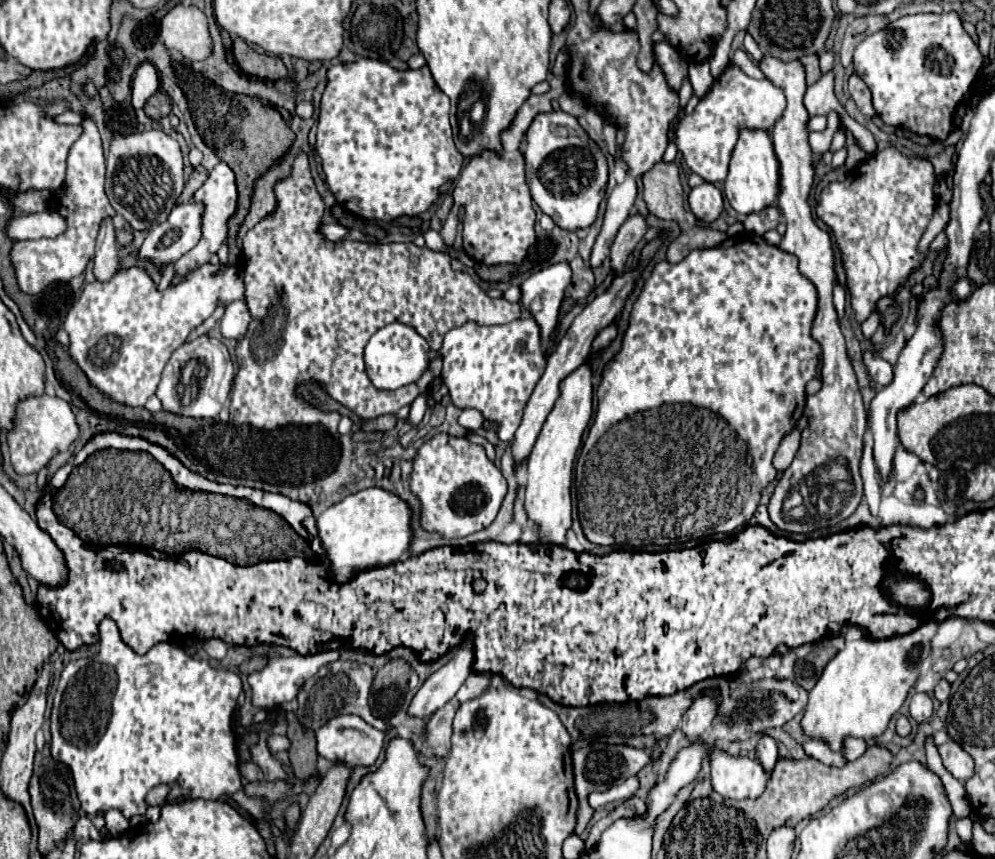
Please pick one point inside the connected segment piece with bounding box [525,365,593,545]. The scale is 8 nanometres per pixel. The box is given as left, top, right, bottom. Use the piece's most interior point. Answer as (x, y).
(548, 503)

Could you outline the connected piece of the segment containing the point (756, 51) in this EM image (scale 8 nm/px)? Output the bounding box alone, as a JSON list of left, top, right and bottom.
[745,33,763,63]

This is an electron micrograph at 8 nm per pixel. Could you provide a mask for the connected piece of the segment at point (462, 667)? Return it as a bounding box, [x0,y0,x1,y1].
[409,633,475,717]

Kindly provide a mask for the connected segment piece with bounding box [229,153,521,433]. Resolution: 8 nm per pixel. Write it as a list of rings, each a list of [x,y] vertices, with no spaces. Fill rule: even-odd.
[[[299,153],[295,157],[291,175],[283,181],[277,181],[273,191],[277,199],[275,211],[261,219],[253,229],[249,229],[243,239],[241,269],[245,283],[245,301],[253,319],[235,349],[239,369],[231,389],[229,407],[231,421],[235,425],[253,425],[257,429],[271,431],[283,425],[321,423],[327,427],[327,431],[335,433],[339,417],[333,417],[333,413],[323,413],[311,403],[299,401],[299,395],[295,391],[303,381],[321,383],[335,401],[351,409],[361,419],[375,419],[389,413],[395,415],[401,407],[411,405],[417,395],[425,393],[427,385],[435,377],[439,377],[441,363],[437,357],[433,357],[429,361],[429,369],[415,383],[409,383],[395,391],[377,389],[367,377],[363,363],[363,349],[377,329],[395,321],[415,327],[415,331],[429,343],[429,349],[437,351],[443,343],[443,335],[467,321],[475,321],[479,325],[503,325],[521,317],[519,303],[509,303],[505,299],[495,301],[470,275],[453,271],[449,253],[431,251],[429,247],[417,247],[413,243],[367,245],[349,239],[335,243],[325,239],[325,235],[319,231],[325,215],[325,203],[315,189],[307,153]]]

